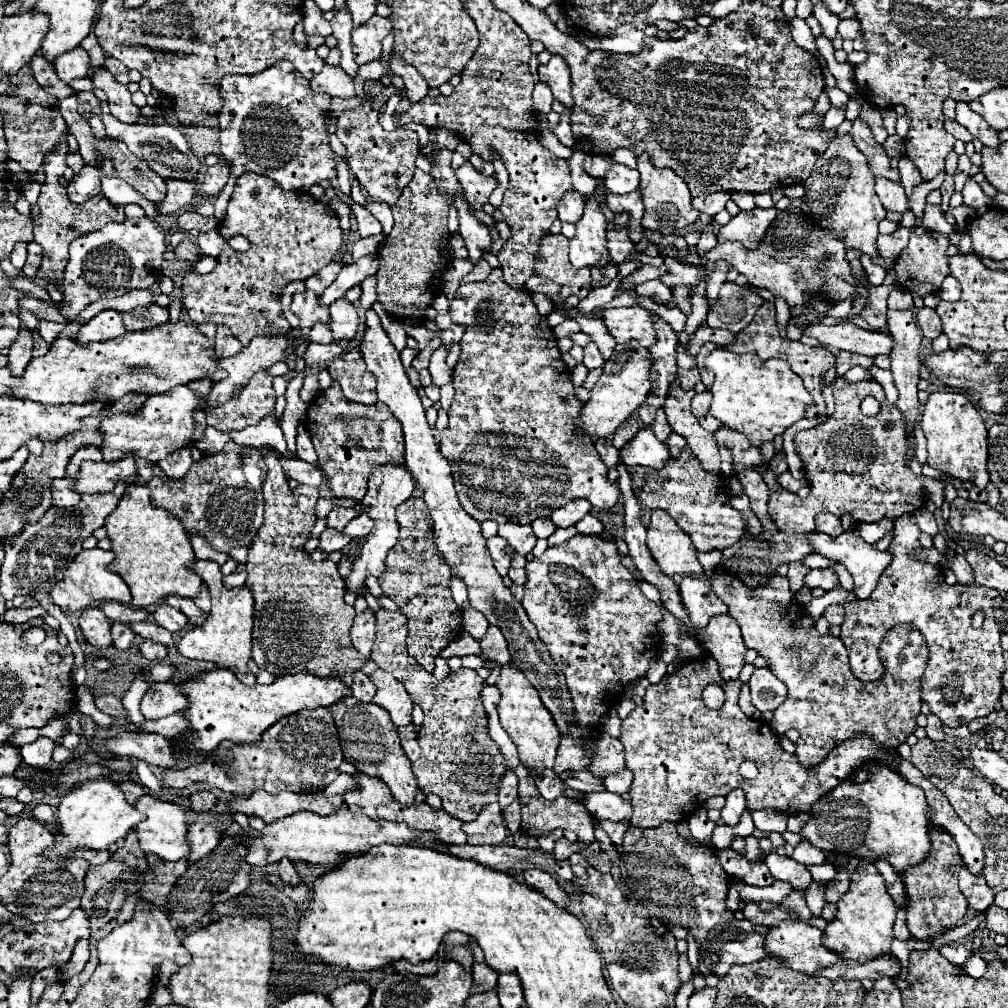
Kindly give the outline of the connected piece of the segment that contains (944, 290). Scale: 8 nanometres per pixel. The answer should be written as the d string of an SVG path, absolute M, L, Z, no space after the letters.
M948 274L944 278L944 284L940 288L940 298L942 300L948 300L948 302L960 300L960 284L958 284L958 280L952 274Z

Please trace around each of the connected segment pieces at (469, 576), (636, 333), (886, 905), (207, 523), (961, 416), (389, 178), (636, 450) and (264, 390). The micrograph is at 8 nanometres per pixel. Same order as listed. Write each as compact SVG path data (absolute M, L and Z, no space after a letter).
M372 308L366 310L366 330L364 330L364 336L360 342L360 352L362 352L362 358L368 366L368 370L378 380L378 386L376 386L378 400L384 402L390 408L390 412L402 422L404 438L406 438L406 470L412 474L416 486L424 490L422 498L430 510L434 546L444 556L452 574L458 576L466 584L470 606L480 610L488 618L490 624L494 624L502 630L504 638L508 640L512 662L516 664L518 670L524 672L524 676L540 692L540 698L542 698L544 706L550 710L550 714L554 716L554 720L558 724L562 724L560 734L574 734L576 736L578 730L568 730L568 722L572 720L572 716L570 716L571 697L566 690L564 676L560 674L554 660L550 658L550 652L546 650L544 642L538 638L536 626L528 620L522 604L512 596L510 588L506 588L502 584L502 576L496 572L492 558L490 558L490 552L486 550L486 538L482 538L480 522L476 522L460 506L456 490L454 490L454 478L452 478L450 464L438 450L438 440L426 422L424 406L418 398L418 392L412 388L412 384L404 372L404 366L400 362L400 352L390 342L386 330L382 328L378 314Z
M634 304L630 308L608 308L602 314L608 332L616 338L616 342L626 342L636 338L642 346L654 346L654 314L652 310Z
M862 860L852 876L850 890L838 900L836 918L826 926L822 942L826 944L826 948L840 952L848 960L870 962L874 958L882 958L890 952L894 916L896 906L890 894L886 892L882 876L878 874L876 866L870 860Z
M228 440L222 452L218 454L206 454L202 460L194 462L186 476L178 480L168 480L154 476L146 486L150 488L150 498L154 506L166 508L172 516L180 518L184 530L188 536L198 534L210 542L210 546L218 552L230 552L232 548L248 548L254 540L254 534L258 534L258 528L264 522L264 498L262 498L262 482L266 478L266 464L262 460L262 454L258 454L256 448L246 448L246 454L242 454L244 446L236 444L234 440Z
M932 392L922 414L922 430L928 442L928 464L932 468L958 480L970 480L978 488L986 488L986 484L990 482L986 470L988 430L982 416L964 394Z
M368 80L364 88L366 92L374 96L374 100L364 100L354 110L344 110L336 122L336 136L346 146L348 166L358 178L360 186L366 188L366 192L370 194L374 202L386 202L392 206L416 170L414 160L417 159L418 152L420 152L418 134L406 128L396 128L394 132L386 132L380 126L378 110L384 104L384 100L388 100L394 92L398 92L394 86L384 88L380 80Z
M640 430L636 438L620 448L620 458L626 466L648 466L660 470L670 460L670 450L652 430Z
M258 372L252 376L250 384L240 390L230 402L216 408L206 408L208 426L214 426L218 432L242 430L250 424L258 424L260 418L274 410L276 394L272 388L272 376L268 372Z

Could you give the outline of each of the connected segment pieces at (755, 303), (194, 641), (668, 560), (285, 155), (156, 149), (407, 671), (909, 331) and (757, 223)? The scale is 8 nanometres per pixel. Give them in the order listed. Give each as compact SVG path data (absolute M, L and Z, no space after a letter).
M726 282L720 288L720 298L712 302L710 312L708 312L708 326L714 328L728 328L732 332L740 332L744 330L758 306L762 306L764 298L758 296L758 292L750 290L748 286L738 286L736 282Z
M198 560L190 566L210 588L212 594L212 610L210 616L204 620L204 624L196 626L192 632L188 632L180 644L178 652L186 658L198 658L198 660L210 660L216 666L222 668L236 668L242 674L248 674L248 662L252 660L252 616L254 616L254 600L246 586L242 588L224 588L222 584L222 572L216 562L210 560Z
M652 512L646 546L666 576L704 576L704 568L696 558L690 538L678 528L668 512Z
M280 60L274 66L266 68L262 74L234 74L224 76L220 82L220 90L224 96L224 106L218 112L220 120L220 150L226 162L230 162L230 178L216 198L214 205L228 205L234 191L236 178L244 172L266 174L268 178L276 180L284 190L308 190L312 184L322 180L336 178L336 164L334 154L328 144L328 130L326 130L326 114L330 110L330 96L328 94L314 94L310 90L310 80L302 78L292 62Z
M102 114L102 122L104 122L104 128L106 128L106 134L116 138L116 140L122 140L130 152L134 152L138 158L146 160L154 172L158 172L162 178L196 178L198 172L200 172L200 162L198 158L192 154L192 150L188 148L188 142L186 138L182 136L182 132L176 128L176 126L158 126L158 124L126 124L126 122L120 122L118 118L114 118L112 114Z
M380 610L376 614L376 640L370 658L378 668L390 672L398 682L402 682L412 702L424 710L424 722L418 730L422 756L412 764L420 790L440 796L442 808L448 814L470 822L488 804L498 802L498 788L504 772L508 770L498 744L488 734L488 714L480 698L480 690L486 682L476 674L476 670L468 668L448 672L448 676L440 680L432 672L424 670L424 666L420 666L406 650L406 622L408 620L400 610Z
M888 310L888 332L894 338L894 350L890 352L890 358L892 358L894 382L900 392L900 400L896 406L902 410L906 424L916 426L916 422L918 422L918 396L916 396L918 388L916 388L916 384L920 380L920 366L922 366L922 360L920 360L922 332L920 332L918 324L914 322L914 314L910 310Z
M754 208L748 212L742 210L726 226L718 230L718 242L738 240L748 250L754 250L774 218L776 208Z

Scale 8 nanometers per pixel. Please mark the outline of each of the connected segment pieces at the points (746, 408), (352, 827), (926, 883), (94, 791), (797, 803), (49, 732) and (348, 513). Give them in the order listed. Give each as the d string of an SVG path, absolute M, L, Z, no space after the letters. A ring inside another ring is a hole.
M718 346L706 358L706 366L716 374L710 388L710 414L724 426L744 434L754 446L784 434L788 426L804 416L806 406L812 402L808 390L802 386L802 380L784 360L760 360L756 354L736 354Z
M336 810L330 816L320 816L314 812L298 812L288 818L282 818L274 824L268 824L262 832L248 832L252 838L248 844L246 862L252 866L266 866L268 862L278 862L284 856L292 862L304 860L310 864L340 864L348 854L366 852L372 846L382 842L390 844L416 844L416 846L430 846L440 848L442 842L434 838L434 834L410 830L404 822L386 822L386 820L372 820L364 814L356 814L352 810Z
M930 826L930 842L932 842L932 850L930 854L926 854L922 864L910 866L910 870L902 874L906 896L908 896L906 924L910 934L918 940L934 938L942 930L958 926L958 922L964 918L968 910L968 902L958 890L958 872L964 866L964 862L958 856L954 838L940 826Z
M98 778L92 782L80 784L76 790L72 790L64 800L58 804L58 828L64 834L62 844L56 844L54 850L46 850L46 858L68 858L68 850L74 848L96 848L104 850L116 840L122 840L128 830L132 830L146 814L138 812L132 802L126 800L126 794L120 790L120 786L110 778Z
M714 658L704 660L690 660L682 664L674 674L670 674L666 680L668 684L650 684L644 696L644 704L636 706L624 720L622 720L622 744L626 750L626 768L634 772L634 782L630 788L630 798L634 806L632 814L632 826L638 828L656 828L662 822L680 822L686 820L686 814L694 808L702 806L712 796L726 796L734 788L742 788L746 792L746 804L748 810L760 810L760 808L774 808L778 812L786 814L798 814L798 812L810 812L812 804L822 798L826 792L836 788L844 778L848 778L858 766L858 762L864 762L868 758L886 758L882 754L882 746L870 738L870 734L856 734L850 738L850 742L844 742L842 746L836 746L826 760L822 760L818 766L804 768L796 754L788 754L780 748L776 732L768 726L768 722L748 718L738 708L738 694L740 694L740 680L734 682L722 682L718 662ZM708 682L720 682L726 690L726 702L720 710L708 710L702 702L702 690ZM744 760L752 760L758 766L758 778L746 780L740 776L738 766Z
M54 718L54 720L50 720L50 722L40 730L40 736L50 736L52 740L56 740L56 738L60 738L62 732L68 732L68 728L66 728L66 720L62 720L62 718ZM62 724L64 724L64 730L62 730Z
M336 507L326 518L328 522L328 528L334 528L334 530L343 530L343 528L352 520L358 516L358 510L356 508L344 508Z

